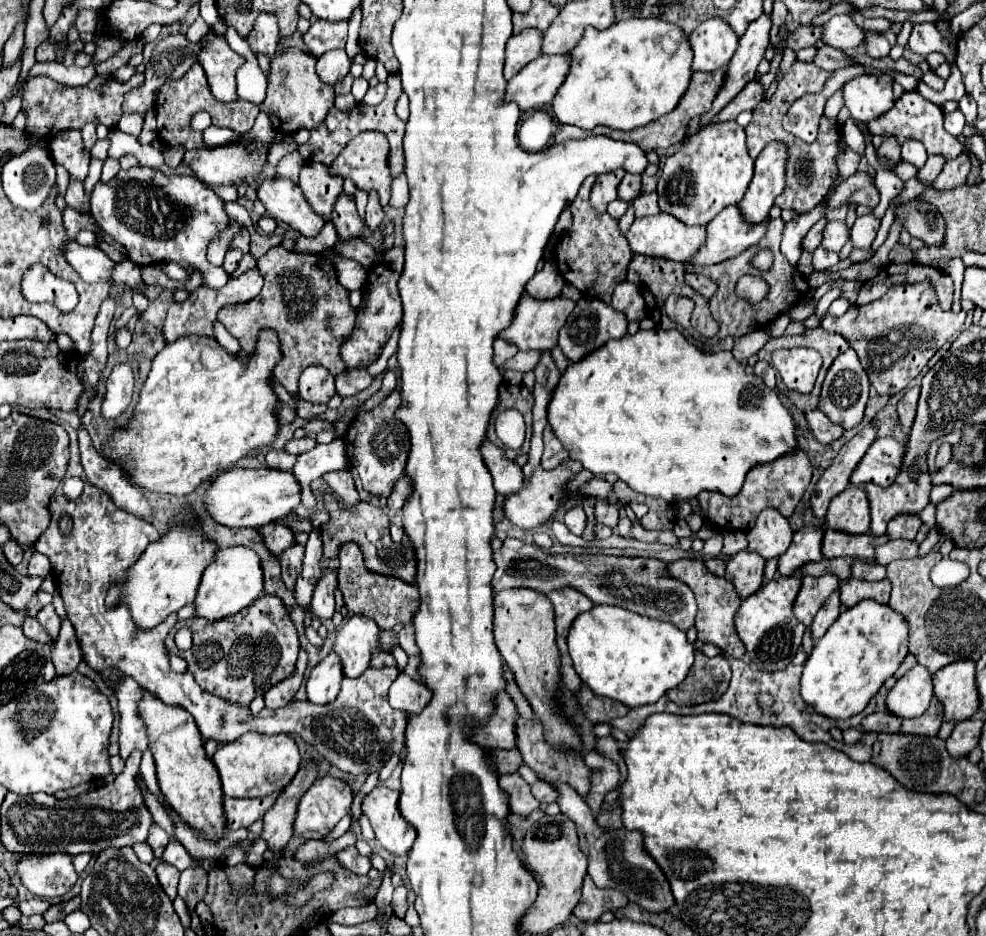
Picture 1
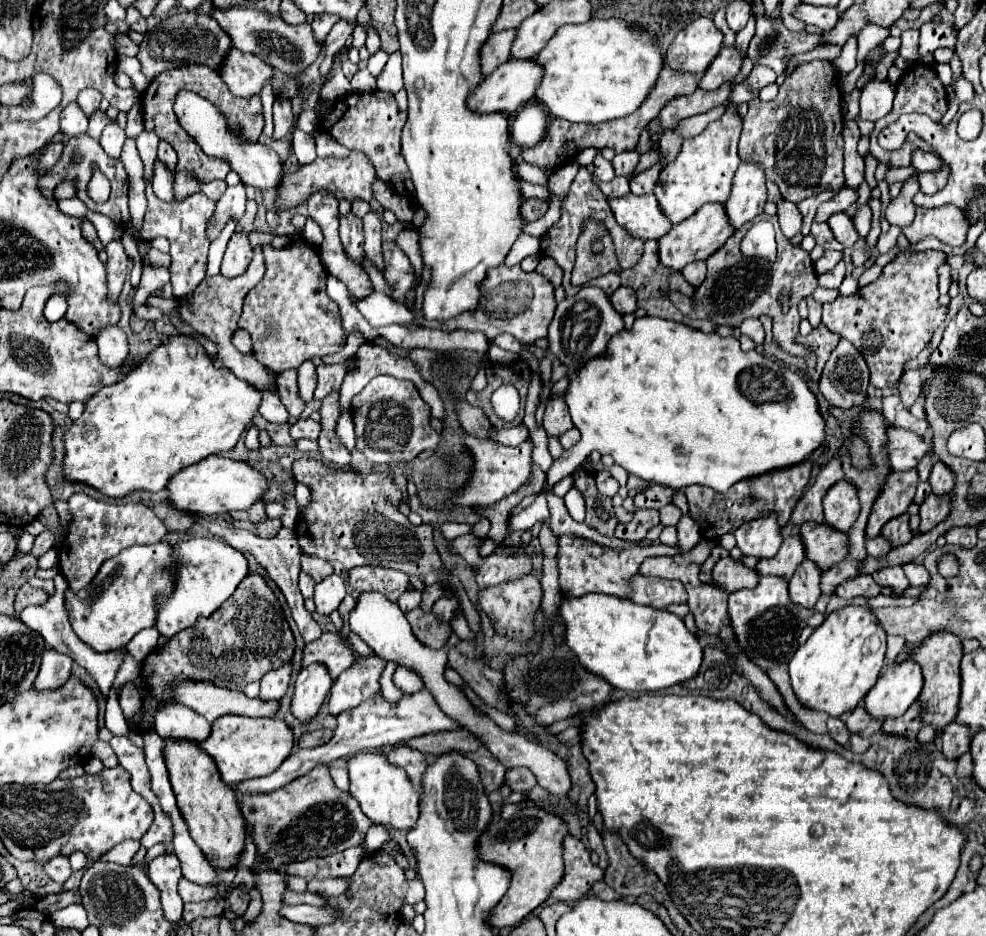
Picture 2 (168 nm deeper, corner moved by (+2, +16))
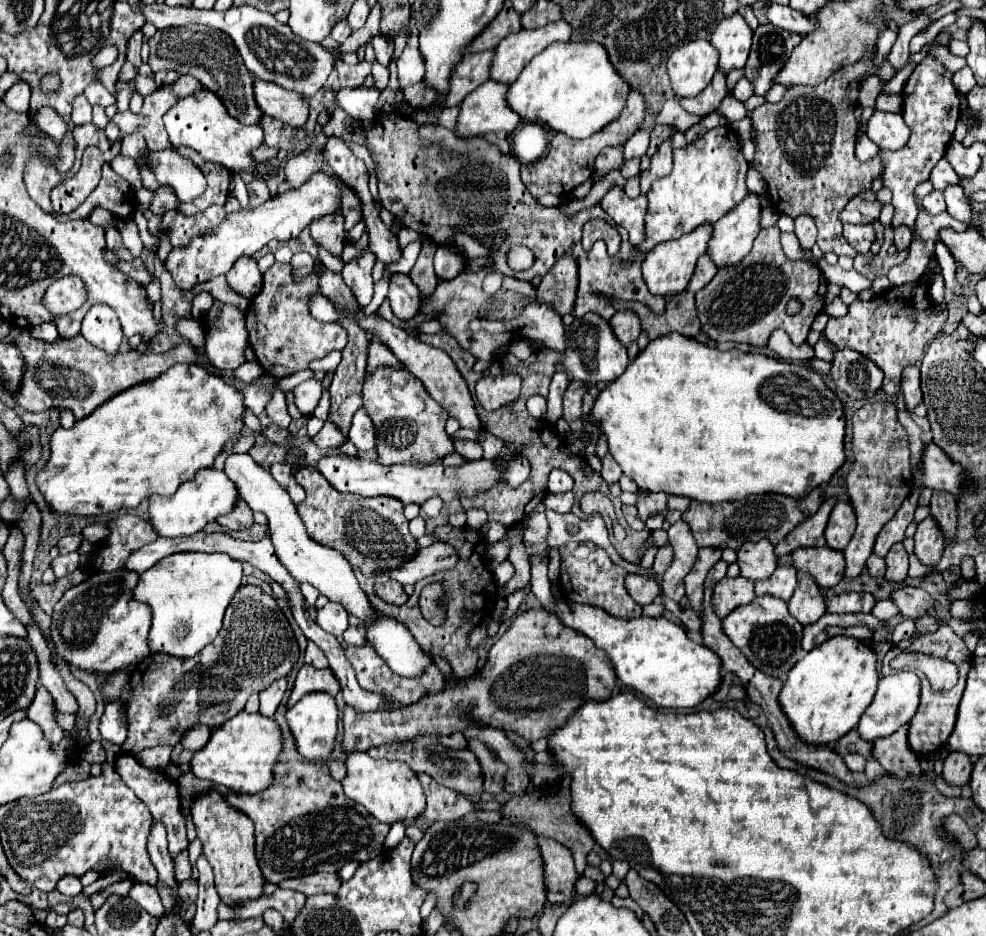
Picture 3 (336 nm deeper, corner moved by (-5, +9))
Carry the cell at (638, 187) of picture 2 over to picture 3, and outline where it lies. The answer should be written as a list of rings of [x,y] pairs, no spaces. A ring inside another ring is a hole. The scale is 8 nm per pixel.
[[[665,141],[659,151],[655,153],[655,157],[651,157],[651,167],[649,171],[641,173],[641,195],[647,195],[651,185],[661,179],[667,177],[671,173],[673,167],[673,151],[671,151],[671,141]]]

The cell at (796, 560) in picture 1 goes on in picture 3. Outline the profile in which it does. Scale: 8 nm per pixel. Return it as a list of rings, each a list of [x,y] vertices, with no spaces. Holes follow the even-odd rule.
[[[779,565],[775,573],[765,581],[755,581],[757,595],[775,595],[781,599],[791,599],[797,587],[797,569],[793,565]]]

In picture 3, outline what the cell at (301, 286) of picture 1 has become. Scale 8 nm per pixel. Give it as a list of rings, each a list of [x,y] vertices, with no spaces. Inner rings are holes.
[[[275,263],[265,275],[263,275],[263,289],[259,295],[251,299],[251,305],[247,309],[247,331],[249,331],[249,343],[257,355],[257,363],[263,367],[263,373],[275,379],[283,379],[287,375],[293,375],[297,371],[303,371],[309,367],[311,361],[325,357],[333,349],[343,349],[347,343],[345,329],[339,323],[321,323],[317,321],[309,311],[311,293],[319,291],[319,277],[317,273],[311,273],[303,277],[301,281],[293,279],[293,265],[287,263]]]

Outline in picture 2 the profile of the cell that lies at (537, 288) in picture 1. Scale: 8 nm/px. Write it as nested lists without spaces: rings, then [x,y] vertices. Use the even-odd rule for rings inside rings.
[[[542,256],[542,258],[540,258],[540,264],[538,264],[538,268],[536,268],[536,272],[542,274],[542,276],[546,276],[556,288],[562,284],[562,268],[556,264],[554,258]]]

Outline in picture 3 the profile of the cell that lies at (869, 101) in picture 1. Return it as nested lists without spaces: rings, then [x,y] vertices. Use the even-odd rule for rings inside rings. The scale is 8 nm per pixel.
[[[875,109],[875,113],[867,121],[867,137],[881,149],[895,151],[907,143],[909,127],[905,125],[901,113]]]

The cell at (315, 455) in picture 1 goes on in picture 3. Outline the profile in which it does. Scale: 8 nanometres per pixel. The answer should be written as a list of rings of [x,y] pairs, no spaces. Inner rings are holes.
[[[359,409],[353,415],[353,423],[351,423],[351,429],[349,429],[347,437],[359,451],[369,451],[369,449],[375,447],[373,423],[371,423],[369,415],[365,413],[365,409]]]

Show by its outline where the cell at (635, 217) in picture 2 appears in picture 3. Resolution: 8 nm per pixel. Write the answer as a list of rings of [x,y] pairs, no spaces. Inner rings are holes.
[[[613,187],[601,199],[601,207],[607,215],[621,227],[629,231],[629,241],[633,245],[641,245],[647,237],[645,231],[645,213],[647,213],[647,197],[639,195],[637,199],[629,199],[623,189]]]

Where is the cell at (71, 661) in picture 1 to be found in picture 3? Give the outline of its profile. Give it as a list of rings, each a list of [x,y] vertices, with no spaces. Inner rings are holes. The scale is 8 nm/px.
[[[39,685],[35,699],[31,703],[31,707],[27,709],[27,717],[35,719],[35,723],[39,723],[39,727],[43,729],[45,737],[49,737],[51,743],[59,743],[59,739],[63,737],[63,731],[57,723],[57,707],[55,707],[55,699],[49,695],[49,691]]]

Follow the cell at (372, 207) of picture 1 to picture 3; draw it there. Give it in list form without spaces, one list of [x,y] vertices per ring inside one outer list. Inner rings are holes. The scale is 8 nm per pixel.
[[[389,273],[389,301],[399,319],[413,319],[419,311],[419,289],[409,275]]]

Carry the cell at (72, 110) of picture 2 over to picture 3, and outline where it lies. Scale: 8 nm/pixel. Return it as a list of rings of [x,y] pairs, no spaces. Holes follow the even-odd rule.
[[[79,95],[77,101],[73,101],[73,125],[85,125],[91,123],[91,105],[85,99],[85,95]]]

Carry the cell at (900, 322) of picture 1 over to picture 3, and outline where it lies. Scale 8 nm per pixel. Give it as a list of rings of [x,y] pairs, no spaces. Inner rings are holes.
[[[925,273],[919,281],[905,283],[901,287],[891,287],[887,293],[875,295],[871,301],[853,301],[849,305],[849,313],[845,317],[829,317],[825,335],[839,349],[853,349],[871,359],[883,373],[883,391],[889,395],[897,395],[901,391],[901,373],[907,365],[915,365],[919,357],[923,357],[925,347],[943,333],[943,325],[947,321],[947,307],[937,311],[937,307],[929,301],[929,273]]]

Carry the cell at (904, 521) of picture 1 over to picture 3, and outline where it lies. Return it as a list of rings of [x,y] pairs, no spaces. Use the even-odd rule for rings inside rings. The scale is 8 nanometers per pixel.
[[[895,543],[895,545],[891,547],[891,551],[889,551],[887,557],[885,557],[885,563],[887,563],[887,573],[885,573],[885,577],[887,577],[889,581],[901,583],[901,581],[907,577],[909,555],[907,555],[903,543]]]

